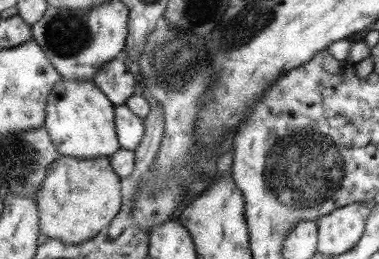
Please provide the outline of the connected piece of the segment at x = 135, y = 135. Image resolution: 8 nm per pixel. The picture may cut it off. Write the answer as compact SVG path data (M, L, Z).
M126 104L116 105L117 138L121 149L134 151L142 141L145 123Z

